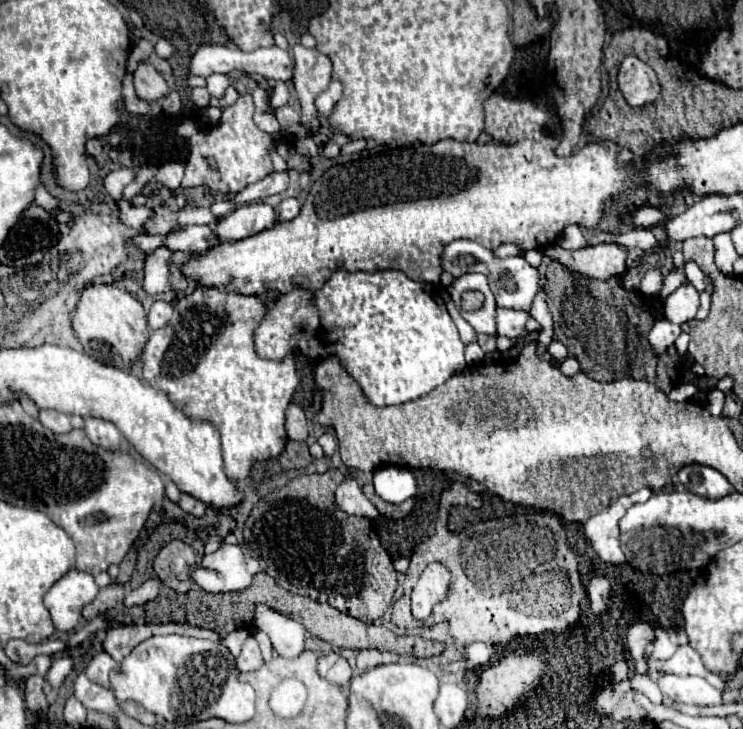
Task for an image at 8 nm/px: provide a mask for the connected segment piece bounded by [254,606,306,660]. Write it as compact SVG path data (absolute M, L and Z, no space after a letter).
M268 606L256 608L256 626L266 632L272 640L272 646L282 658L298 658L304 652L304 640L306 630L296 620L282 616L280 612L274 612Z

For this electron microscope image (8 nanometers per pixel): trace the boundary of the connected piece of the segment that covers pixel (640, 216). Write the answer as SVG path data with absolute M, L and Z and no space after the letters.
M638 208L630 218L628 222L636 224L636 226L652 226L652 224L658 224L662 220L666 220L668 214L658 210L658 208Z

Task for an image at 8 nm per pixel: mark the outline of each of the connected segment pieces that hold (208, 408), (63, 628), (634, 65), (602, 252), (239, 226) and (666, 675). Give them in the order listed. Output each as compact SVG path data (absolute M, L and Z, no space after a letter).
M196 284L196 290L174 304L174 314L166 326L154 330L142 352L144 380L164 392L170 402L180 408L192 420L212 422L222 440L224 472L232 482L240 482L248 476L250 466L258 460L278 456L286 442L284 412L292 400L294 390L300 386L300 374L296 370L294 354L284 360L264 360L254 346L254 330L266 318L266 302L260 296L244 296L236 292L224 292L216 286Z
M70 570L66 572L44 596L44 606L48 608L54 628L60 632L70 632L82 618L82 608L90 604L98 594L98 586L88 572Z
M628 56L618 71L618 86L626 102L636 108L650 104L660 94L656 72L636 56Z
M598 244L574 252L550 246L544 254L566 266L570 272L578 272L586 278L608 280L626 270L626 252L618 244Z
M244 204L216 224L216 234L220 240L244 240L272 228L278 220L278 212L270 204Z
M662 672L658 676L658 688L662 690L664 696L672 698L674 702L700 704L700 706L722 704L722 694L710 682L698 676L682 678L670 672Z

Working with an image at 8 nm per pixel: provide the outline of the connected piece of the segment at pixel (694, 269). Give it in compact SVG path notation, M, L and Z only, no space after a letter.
M688 262L688 264L686 264L686 278L688 278L688 282L690 282L698 292L704 292L704 290L706 290L704 272L702 272L694 262Z

